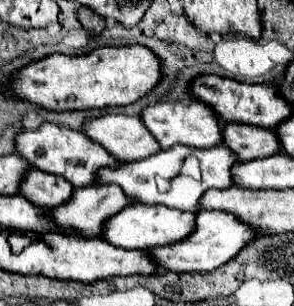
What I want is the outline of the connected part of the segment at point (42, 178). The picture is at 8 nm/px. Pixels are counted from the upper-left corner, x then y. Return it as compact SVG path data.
M29 169L21 179L19 195L23 195L41 209L51 209L51 205L67 201L67 193L71 193L71 189L73 185L59 175L51 175L39 169Z

